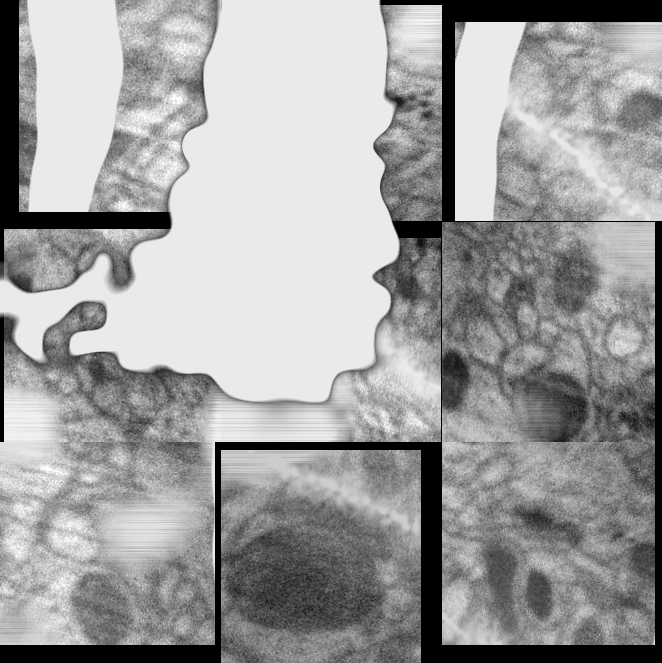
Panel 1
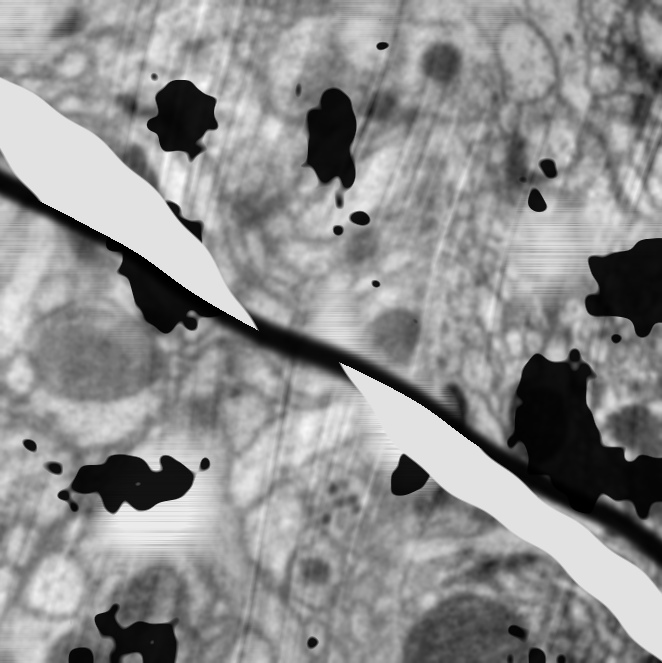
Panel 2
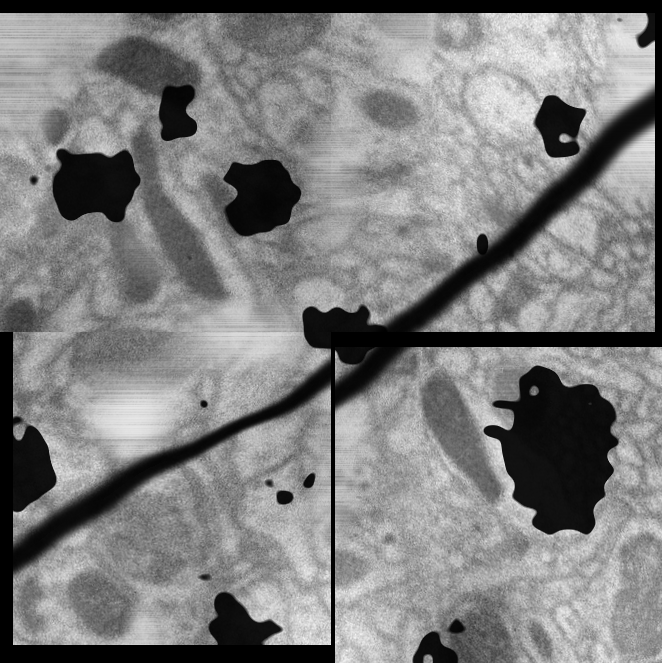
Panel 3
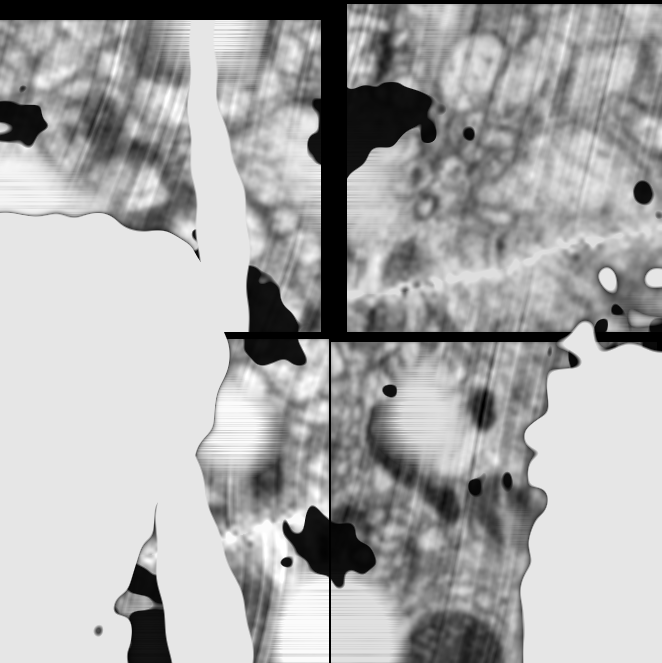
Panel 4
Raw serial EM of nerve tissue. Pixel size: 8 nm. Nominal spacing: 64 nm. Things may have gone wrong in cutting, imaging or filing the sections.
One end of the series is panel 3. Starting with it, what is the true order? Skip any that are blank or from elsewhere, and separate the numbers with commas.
3, 2, 1, 4

